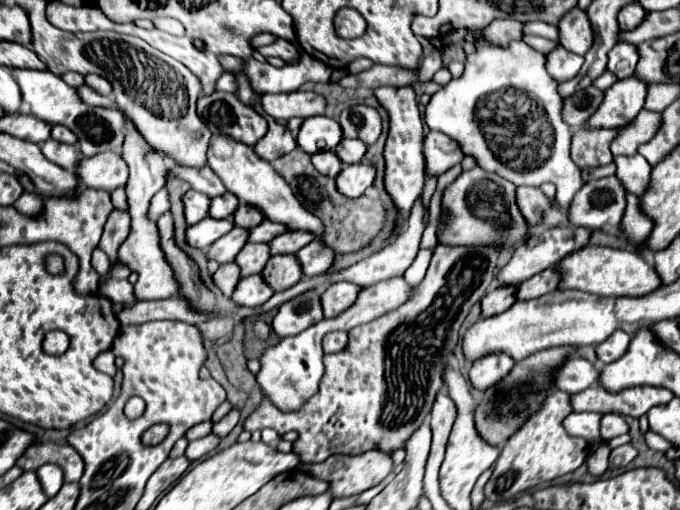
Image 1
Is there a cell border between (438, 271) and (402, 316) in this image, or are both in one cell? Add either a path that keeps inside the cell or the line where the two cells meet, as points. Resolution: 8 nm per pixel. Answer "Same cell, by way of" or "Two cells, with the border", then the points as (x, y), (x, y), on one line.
Same cell, by way of (426, 298)

